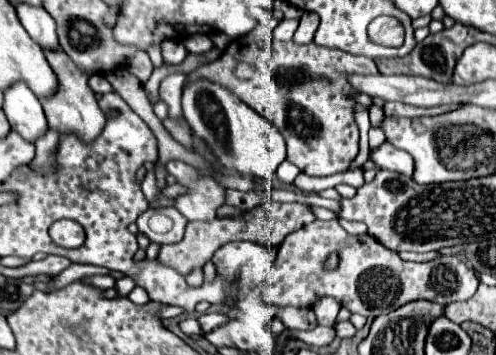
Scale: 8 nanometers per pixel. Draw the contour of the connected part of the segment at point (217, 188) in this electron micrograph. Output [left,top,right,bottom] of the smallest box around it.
[166,160,226,221]

